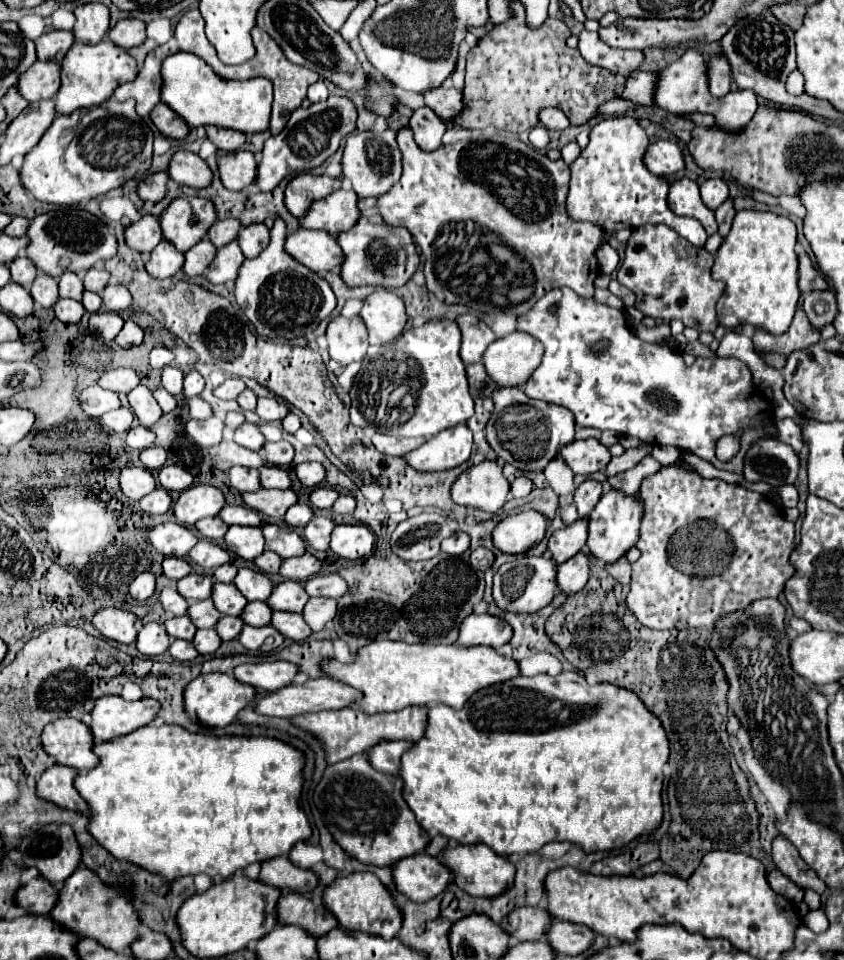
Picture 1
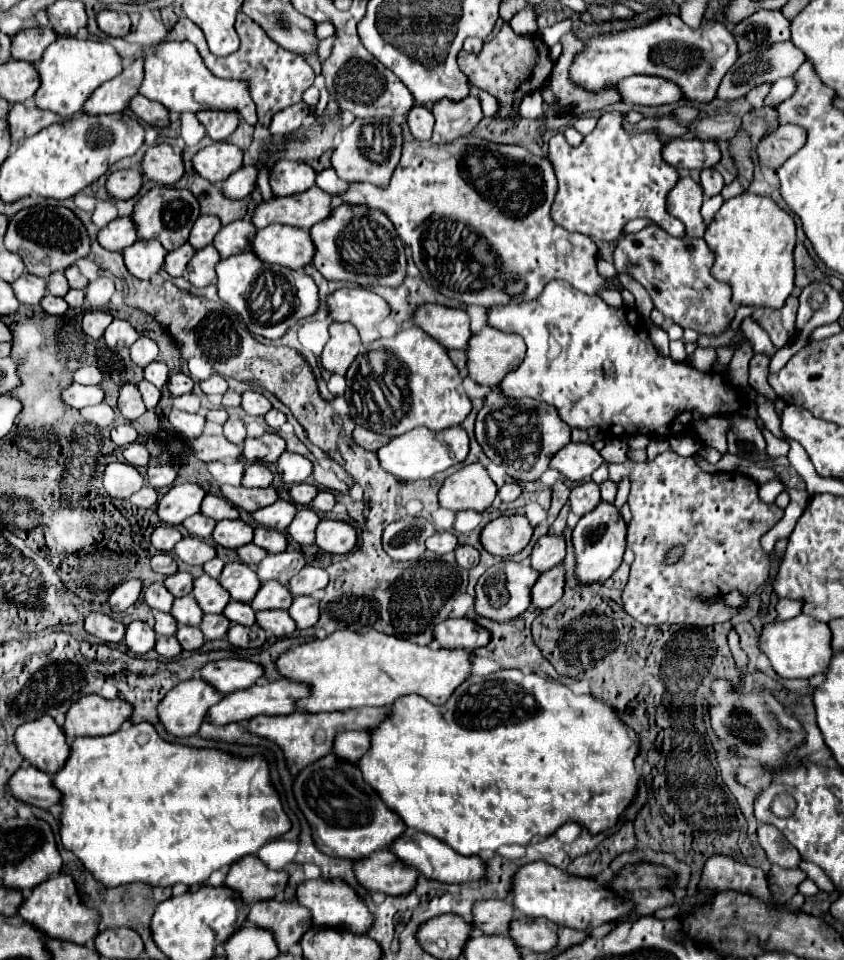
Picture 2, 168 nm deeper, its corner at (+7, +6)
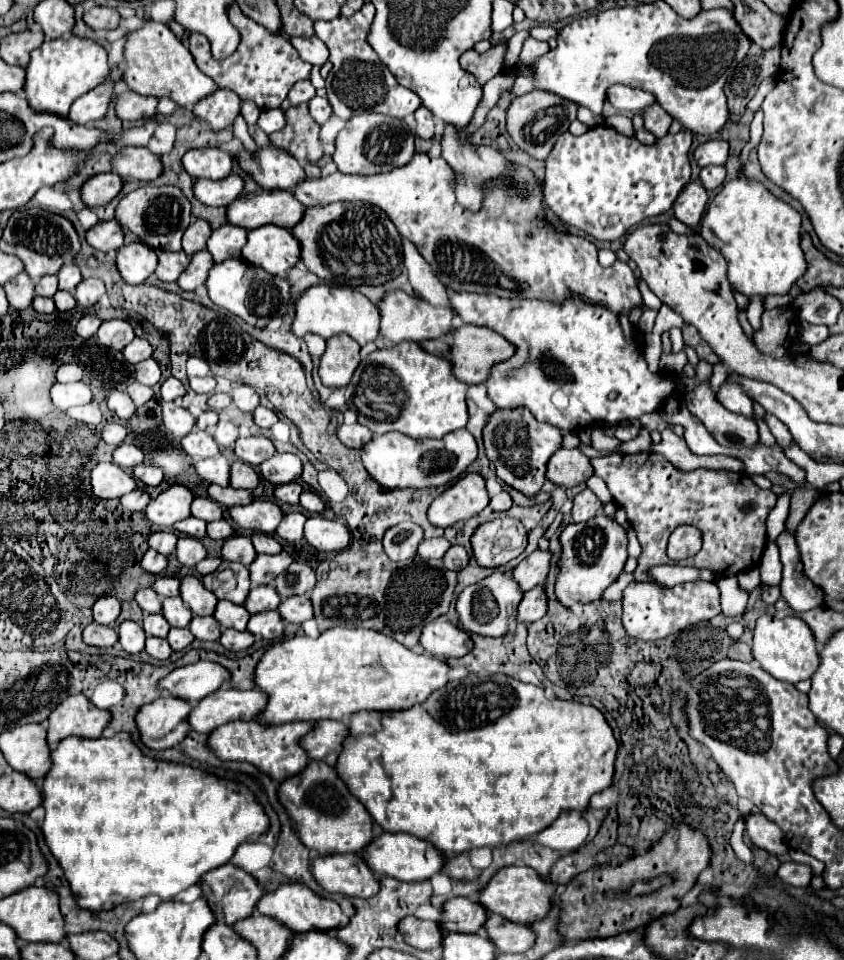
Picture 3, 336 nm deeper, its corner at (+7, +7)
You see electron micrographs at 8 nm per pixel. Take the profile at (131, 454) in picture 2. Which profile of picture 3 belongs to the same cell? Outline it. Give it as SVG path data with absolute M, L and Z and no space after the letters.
M120 445L114 451L114 463L124 467L124 469L132 469L136 465L140 465L144 461L144 453L136 447L136 445Z

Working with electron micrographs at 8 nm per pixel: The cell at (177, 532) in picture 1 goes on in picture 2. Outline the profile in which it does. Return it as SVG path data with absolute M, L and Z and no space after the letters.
M166 524L158 526L152 534L152 544L160 552L172 552L172 548L176 546L178 540L182 540L182 532L178 528L166 526Z

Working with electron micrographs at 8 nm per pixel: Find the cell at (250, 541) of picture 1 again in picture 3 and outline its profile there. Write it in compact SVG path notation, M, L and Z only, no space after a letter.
M222 519L222 521L212 521L210 525L208 525L208 537L210 539L228 539L228 537L232 537L236 531L232 529L232 525L226 521L226 519Z

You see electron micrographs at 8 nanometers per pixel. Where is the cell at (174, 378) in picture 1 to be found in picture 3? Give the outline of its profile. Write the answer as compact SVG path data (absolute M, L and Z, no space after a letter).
M146 359L146 361L142 361L142 363L136 365L134 377L136 377L136 381L140 381L140 383L144 383L144 385L154 387L154 385L160 381L162 371L160 371L160 365L158 365L154 359Z

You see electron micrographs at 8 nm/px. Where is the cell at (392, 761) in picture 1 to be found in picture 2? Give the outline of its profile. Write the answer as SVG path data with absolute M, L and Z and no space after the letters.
M356 730L338 732L332 742L332 754L336 754L336 758L346 760L350 764L356 764L358 756L362 756L366 748L370 748L368 732L356 732Z

